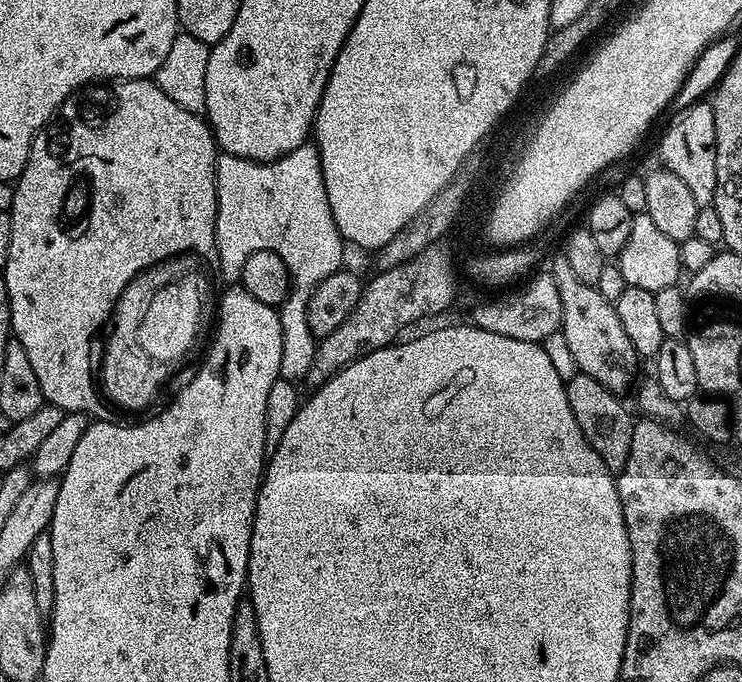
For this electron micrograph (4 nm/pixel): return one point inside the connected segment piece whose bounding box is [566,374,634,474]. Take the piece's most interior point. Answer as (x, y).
(604, 422)

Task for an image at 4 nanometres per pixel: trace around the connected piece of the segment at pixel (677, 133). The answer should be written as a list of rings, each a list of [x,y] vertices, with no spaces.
[[[711,103],[688,104],[677,114],[676,121],[665,130],[664,137],[660,140],[659,163],[682,178],[682,183],[690,189],[690,195],[694,197],[696,204],[711,205],[718,182],[714,110]]]

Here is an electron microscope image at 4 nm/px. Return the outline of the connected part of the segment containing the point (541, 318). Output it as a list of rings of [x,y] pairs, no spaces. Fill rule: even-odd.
[[[551,271],[538,273],[525,288],[517,292],[510,291],[501,291],[493,295],[496,296],[493,300],[484,300],[474,305],[471,323],[482,330],[490,330],[490,334],[502,334],[506,338],[518,338],[531,344],[540,344],[550,334],[561,331],[564,323],[562,294],[558,294],[558,286],[554,286]]]

